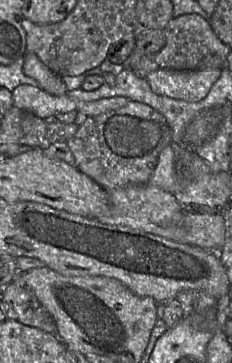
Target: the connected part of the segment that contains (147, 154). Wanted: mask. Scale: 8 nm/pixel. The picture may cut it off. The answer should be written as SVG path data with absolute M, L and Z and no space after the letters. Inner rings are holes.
M130 101L121 108L88 117L66 143L73 154L74 166L109 192L128 185L145 184L156 167L160 152L170 146L171 141L172 131L162 114L148 105Z

